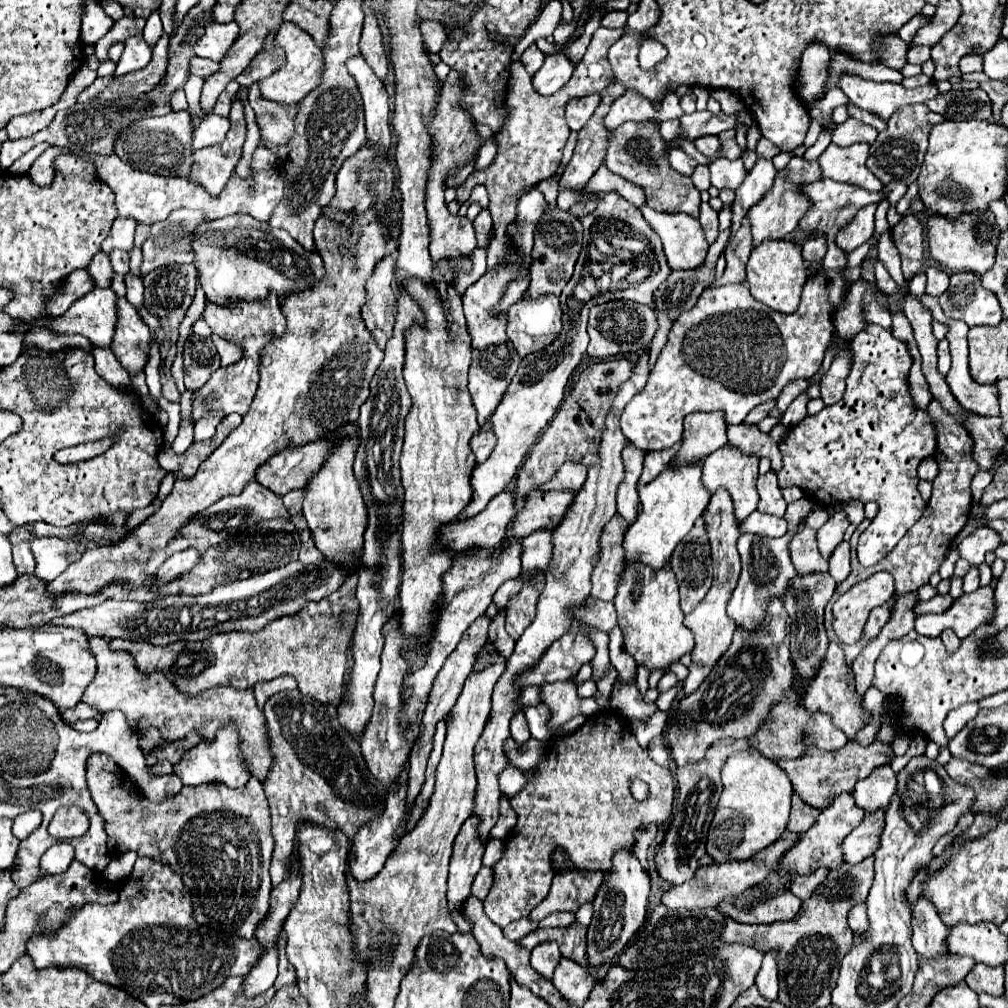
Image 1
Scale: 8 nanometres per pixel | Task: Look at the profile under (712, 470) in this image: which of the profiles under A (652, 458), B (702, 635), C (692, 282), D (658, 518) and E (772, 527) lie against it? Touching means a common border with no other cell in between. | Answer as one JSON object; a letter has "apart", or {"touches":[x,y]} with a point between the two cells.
{"A":"apart","B":{"touches":[731,500]},"C":"apart","D":{"touches":[702,479]},"E":{"touches":[747,515]}}

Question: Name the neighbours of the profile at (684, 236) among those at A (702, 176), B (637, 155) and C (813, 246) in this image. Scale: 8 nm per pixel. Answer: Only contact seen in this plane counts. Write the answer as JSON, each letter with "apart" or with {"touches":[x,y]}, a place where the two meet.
{"A":"apart","B":{"touches":[671,213]},"C":"apart"}

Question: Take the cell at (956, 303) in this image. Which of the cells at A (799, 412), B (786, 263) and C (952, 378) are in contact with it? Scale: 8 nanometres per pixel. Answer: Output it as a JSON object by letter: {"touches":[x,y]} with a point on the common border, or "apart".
{"A":"apart","B":"apart","C":{"touches":[952,318]}}

